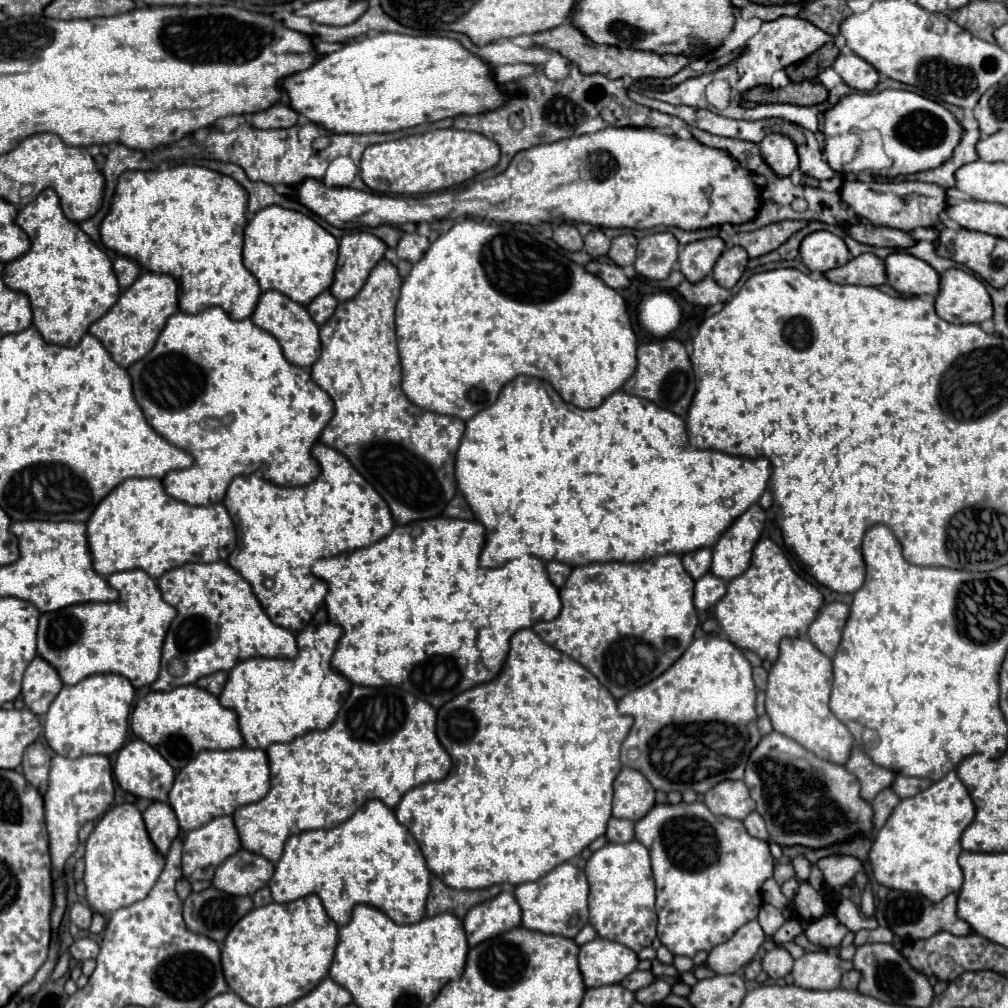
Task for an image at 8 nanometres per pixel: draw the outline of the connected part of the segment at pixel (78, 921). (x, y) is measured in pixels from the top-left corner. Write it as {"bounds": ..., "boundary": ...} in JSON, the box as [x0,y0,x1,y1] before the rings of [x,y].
{"bounds":[70,903,92,931],"boundary":[[[74,903],[70,909],[70,921],[74,925],[78,925],[82,931],[86,931],[90,927],[90,921],[92,921],[92,909],[84,903]]]}

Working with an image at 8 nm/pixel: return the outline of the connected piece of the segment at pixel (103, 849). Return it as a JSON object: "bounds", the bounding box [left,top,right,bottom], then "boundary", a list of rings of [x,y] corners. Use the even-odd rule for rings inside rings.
{"bounds":[84,803,166,915],"boundary":[[[124,803],[112,807],[96,821],[96,827],[86,841],[84,861],[88,905],[100,915],[110,915],[112,911],[142,901],[148,895],[164,869],[166,857],[152,843],[142,813],[132,803]]]}

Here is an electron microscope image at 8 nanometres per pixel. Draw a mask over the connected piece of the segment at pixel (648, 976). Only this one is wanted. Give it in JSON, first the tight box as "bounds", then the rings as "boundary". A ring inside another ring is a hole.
{"bounds":[622,971,654,991],"boundary":[[[634,971],[634,973],[630,973],[630,975],[622,981],[622,985],[628,987],[630,991],[638,991],[638,989],[642,989],[642,987],[648,987],[652,981],[654,981],[652,971]]]}

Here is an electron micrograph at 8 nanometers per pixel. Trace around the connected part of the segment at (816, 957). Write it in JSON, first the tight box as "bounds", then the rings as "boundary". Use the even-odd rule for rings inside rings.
{"bounds":[794,951,840,989],"boundary":[[[826,951],[806,953],[794,961],[794,985],[802,989],[836,989],[840,987],[840,957]]]}

